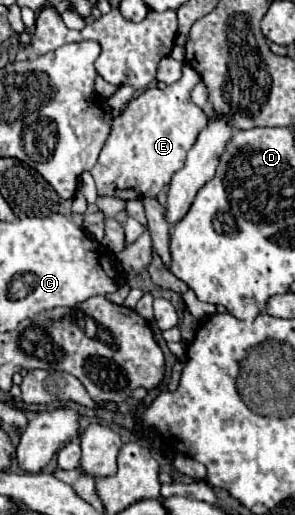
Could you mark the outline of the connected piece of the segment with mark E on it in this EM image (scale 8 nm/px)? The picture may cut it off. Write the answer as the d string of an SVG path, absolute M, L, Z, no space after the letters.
M185 65L183 77L177 83L145 89L139 97L127 103L127 107L113 119L111 135L91 169L99 195L111 195L125 201L157 197L157 193L171 181L173 173L183 167L187 151L207 127L207 115L189 99L191 89L199 81L199 73L191 69L191 65Z

